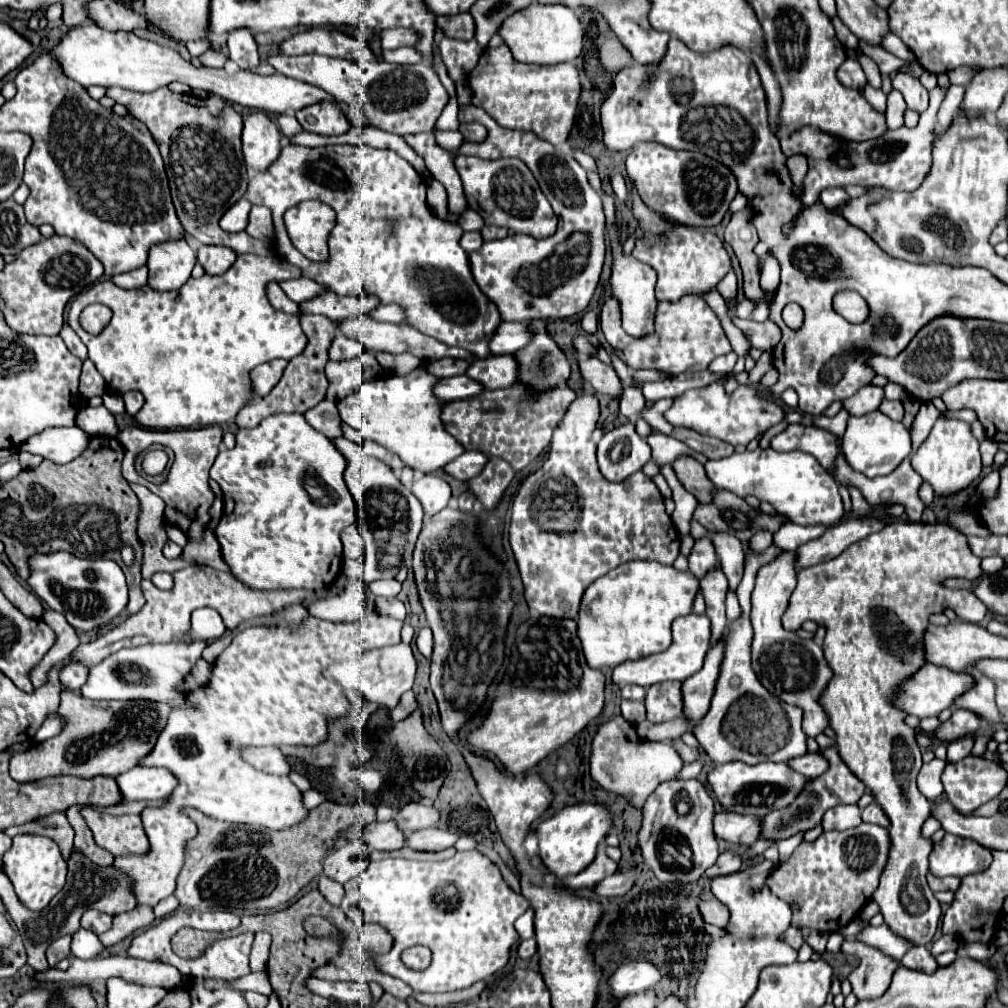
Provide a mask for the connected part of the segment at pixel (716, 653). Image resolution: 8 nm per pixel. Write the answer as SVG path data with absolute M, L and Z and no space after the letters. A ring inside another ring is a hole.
M719 641L717 645L709 649L709 655L705 655L703 669L697 671L697 675L691 675L689 679L685 679L685 683L681 685L681 693L683 693L683 715L681 717L691 723L689 731L709 711L721 659L723 659L723 641Z

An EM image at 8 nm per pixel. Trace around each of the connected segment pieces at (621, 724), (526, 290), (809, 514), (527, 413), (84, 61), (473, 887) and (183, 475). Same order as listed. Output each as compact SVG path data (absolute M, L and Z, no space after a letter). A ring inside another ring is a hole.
M615 717L599 727L593 737L593 755L591 755L591 777L609 791L627 795L635 807L643 807L645 799L657 789L659 783L673 779L683 767L681 757L665 741L645 741L641 739L631 723L623 717Z
M461 105L459 123L473 121L487 127L487 138L481 143L464 142L459 154L483 159L519 157L533 171L543 195L559 219L557 231L547 239L507 235L505 239L483 243L479 251L469 255L477 285L497 305L503 321L551 321L551 317L563 319L581 313L595 293L605 259L605 215L601 215L601 195L589 185L585 169L575 161L571 151L559 149L537 135L505 129L483 109Z
M759 447L755 451L733 453L717 461L707 461L705 473L719 489L727 489L741 499L753 495L759 501L771 503L773 509L787 517L791 523L805 527L833 527L843 519L843 501L835 479L817 463L817 459L813 459L813 455L807 455L803 451L779 453Z
M513 385L509 389L483 391L481 395L469 399L445 403L441 407L441 421L465 449L475 449L489 457L501 457L515 471L521 471L549 447L553 429L575 397L575 391L567 385L545 391L541 395L531 395L525 387Z
M83 23L75 29L69 29L61 41L51 49L55 63L61 67L69 79L81 83L83 87L101 85L101 87L121 87L129 91L149 93L159 87L169 85L171 81L187 83L191 89L203 89L213 95L221 95L231 103L239 103L249 109L261 109L267 113L295 113L307 105L321 103L331 99L323 89L285 77L281 73L275 75L257 75L251 71L227 73L225 69L209 69L193 65L185 61L175 49L157 45L153 41L141 39L135 33L125 31L101 31L101 27L93 23Z
M463 851L445 861L407 861L407 859L383 859L373 861L359 877L343 885L345 896L342 900L342 910L352 922L367 921L383 925L395 939L391 951L375 959L379 969L391 977L405 981L415 993L443 993L465 989L477 981L489 979L497 971L501 971L509 963L511 945L519 941L519 933L513 927L513 921L525 913L529 907L523 895L517 895L503 881L497 865L493 865L479 851ZM411 945L425 945L433 951L431 965L421 971L409 970L401 961L401 951Z
M219 425L211 427L201 427L201 429L181 429L181 431L151 431L143 427L127 427L123 429L117 439L125 449L125 459L123 459L123 477L129 483L141 483L149 487L155 495L159 495L167 507L165 507L165 521L181 527L189 539L201 539L201 531L205 531L209 523L209 507L215 499L211 487L209 487L209 469L215 463L221 447L221 437L223 429ZM153 443L161 443L175 453L175 463L167 475L167 479L161 485L149 483L143 479L137 469L135 469L135 459L141 451L151 447Z

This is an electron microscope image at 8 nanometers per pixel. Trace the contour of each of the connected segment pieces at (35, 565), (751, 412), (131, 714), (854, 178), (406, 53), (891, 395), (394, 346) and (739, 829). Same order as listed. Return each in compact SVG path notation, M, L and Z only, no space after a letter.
M65 551L37 553L29 559L31 575L27 585L53 611L63 613L65 619L79 631L111 623L127 605L127 583L121 567L109 559L87 561Z
M711 383L703 389L691 389L673 401L673 407L665 413L665 419L675 427L687 427L701 435L717 437L731 445L747 445L757 433L767 431L773 423L783 419L783 409L775 401L761 397L761 389L753 385L741 385L731 395L725 393L723 383Z
M61 691L61 705L57 713L65 717L65 727L59 735L29 747L23 753L15 753L9 763L11 777L25 779L25 777L49 777L49 775L121 775L137 765L137 761L147 755L161 729L167 723L169 705L153 703L153 701L91 701L85 699L81 693Z
M937 85L929 91L929 107L921 113L917 127L899 127L885 131L885 135L869 141L837 141L831 135L815 127L803 127L795 131L789 139L783 139L785 153L801 153L809 159L809 171L803 179L803 206L810 207L818 199L825 187L843 187L843 185L881 185L891 191L913 191L921 185L923 177L931 167L931 141L937 121L937 111L945 99L947 87Z
M399 47L393 51L383 51L381 59L387 63L399 63L399 65L421 63L421 55L417 51L413 51L413 47Z
M888 383L884 387L885 398L889 400L902 400L908 396L907 391L901 385L897 385L897 383Z
M369 315L347 319L339 325L339 329L347 337L359 341L365 349L385 351L393 355L409 351L421 361L425 361L425 335L417 329L395 323L379 323L373 321Z
M721 811L713 817L713 831L717 839L749 847L759 839L759 817Z

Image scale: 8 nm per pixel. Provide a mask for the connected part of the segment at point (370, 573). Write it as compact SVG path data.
M341 437L333 439L333 445L345 455L347 469L345 469L345 483L355 497L357 503L357 525L359 533L365 539L365 575L363 581L371 583L375 579L393 579L401 567L411 565L413 547L423 527L423 509L417 497L407 491L401 481L393 475L391 467L385 465L377 457L365 455L365 451Z

